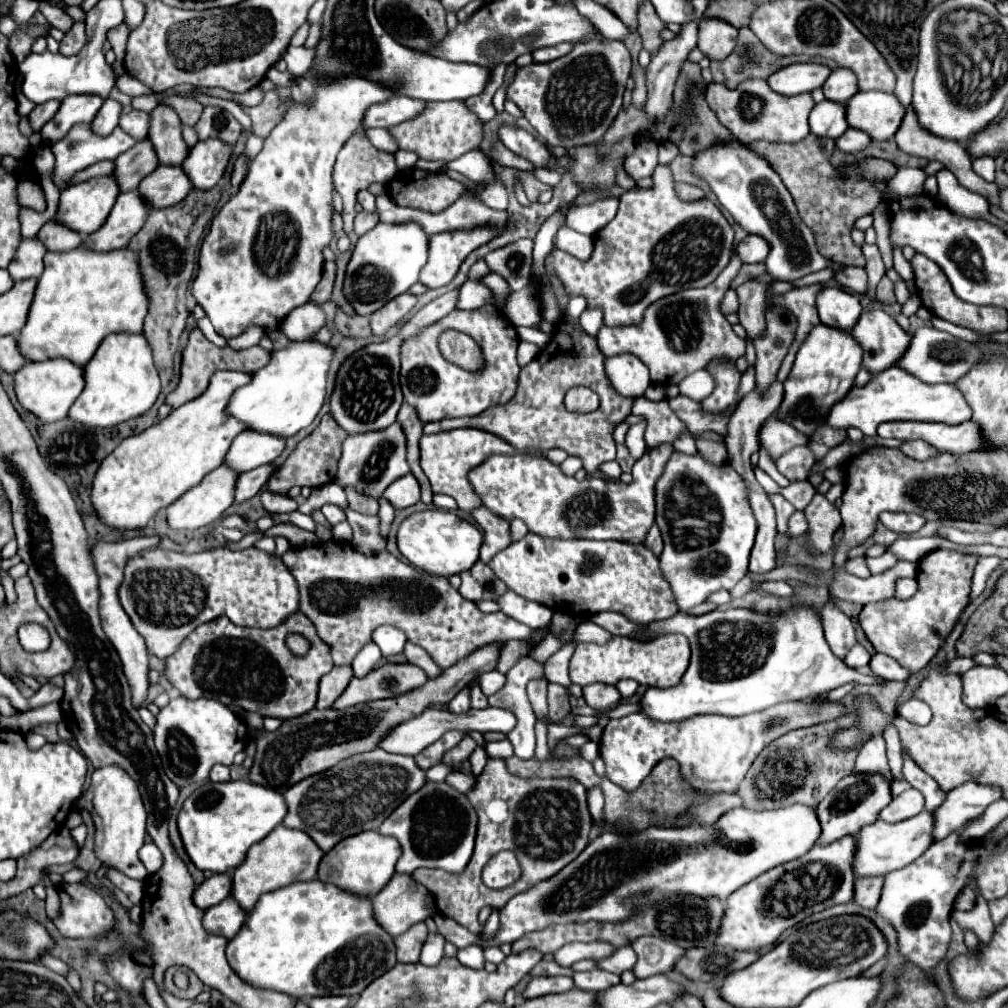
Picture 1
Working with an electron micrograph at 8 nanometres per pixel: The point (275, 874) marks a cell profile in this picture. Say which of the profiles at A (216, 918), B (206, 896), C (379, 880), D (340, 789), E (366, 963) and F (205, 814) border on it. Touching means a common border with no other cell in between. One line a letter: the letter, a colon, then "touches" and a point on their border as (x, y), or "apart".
A: touches (239, 904)
B: touches (232, 884)
C: touches (318, 864)
D: touches (306, 834)
E: touches (279, 888)
F: touches (255, 844)

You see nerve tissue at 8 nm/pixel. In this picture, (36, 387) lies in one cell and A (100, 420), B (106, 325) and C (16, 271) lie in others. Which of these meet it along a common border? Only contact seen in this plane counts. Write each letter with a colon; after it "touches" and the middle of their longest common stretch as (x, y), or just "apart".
A: touches (81, 392)
B: touches (56, 357)
C: apart

